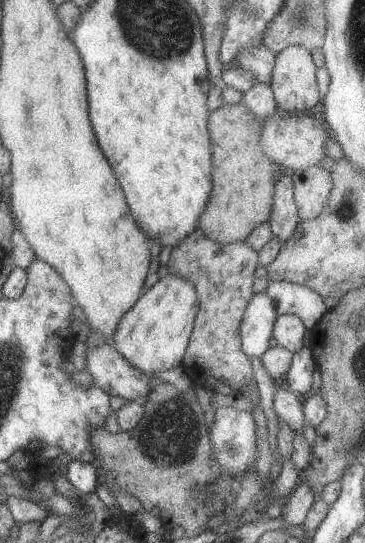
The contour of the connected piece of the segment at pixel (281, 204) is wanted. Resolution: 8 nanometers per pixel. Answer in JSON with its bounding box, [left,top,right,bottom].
[267,174,298,243]

